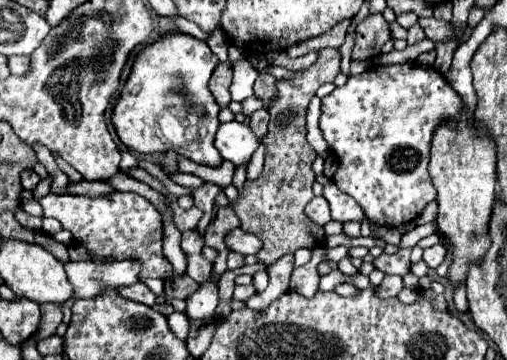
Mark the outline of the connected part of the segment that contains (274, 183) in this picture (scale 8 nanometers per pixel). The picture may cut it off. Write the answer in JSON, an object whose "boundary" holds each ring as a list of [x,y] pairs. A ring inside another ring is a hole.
{"boundary":[[[327,47],[321,49],[319,59],[309,69],[287,81],[279,81],[277,101],[269,107],[269,133],[263,139],[263,143],[267,145],[265,167],[255,181],[245,181],[241,193],[233,201],[233,209],[241,221],[241,229],[253,233],[263,241],[263,247],[257,253],[257,261],[265,261],[265,265],[275,263],[283,255],[293,255],[301,247],[315,249],[325,245],[325,229],[321,225],[315,225],[303,213],[305,205],[313,197],[311,185],[315,181],[315,175],[311,171],[311,163],[317,157],[317,153],[305,139],[305,113],[315,91],[323,83],[333,81],[339,73],[339,61],[339,51]]]}

